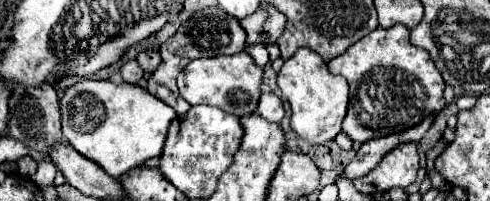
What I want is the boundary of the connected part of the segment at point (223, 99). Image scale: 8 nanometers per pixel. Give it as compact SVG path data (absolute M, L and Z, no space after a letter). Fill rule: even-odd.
M248 52L202 58L202 60L198 58L178 74L178 88L188 104L208 104L236 116L244 116L244 114L252 114L258 106L262 74L264 68L258 66Z

